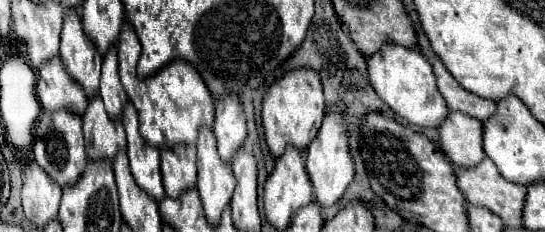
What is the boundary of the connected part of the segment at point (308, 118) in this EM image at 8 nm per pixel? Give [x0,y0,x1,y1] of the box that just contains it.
[263,68,325,158]

